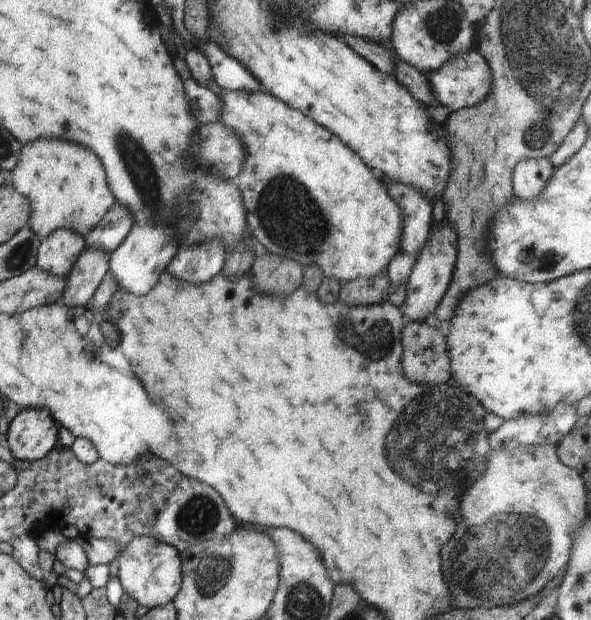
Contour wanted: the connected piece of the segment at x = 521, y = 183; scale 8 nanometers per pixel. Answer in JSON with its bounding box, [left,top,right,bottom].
[512,158,555,200]

